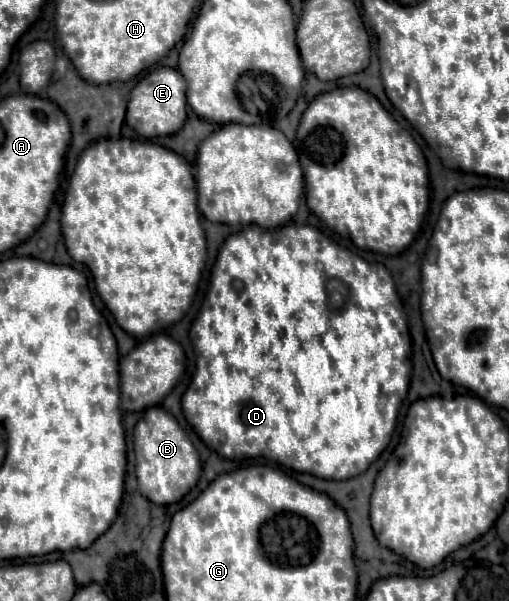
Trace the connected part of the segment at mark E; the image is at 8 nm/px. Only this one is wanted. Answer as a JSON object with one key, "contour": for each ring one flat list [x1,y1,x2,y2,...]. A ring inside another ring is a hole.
{"contour":[[168,66,156,68,150,74,146,74,130,92,126,124,134,128,140,136,156,138,174,134,182,128,184,120,186,120,186,80,178,70]]}

